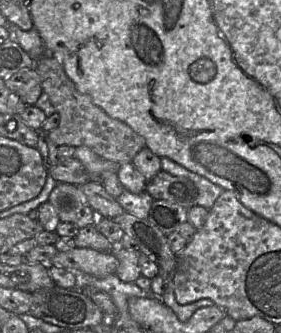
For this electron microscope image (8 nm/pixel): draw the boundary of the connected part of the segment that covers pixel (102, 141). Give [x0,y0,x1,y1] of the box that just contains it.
[35,52,146,164]

